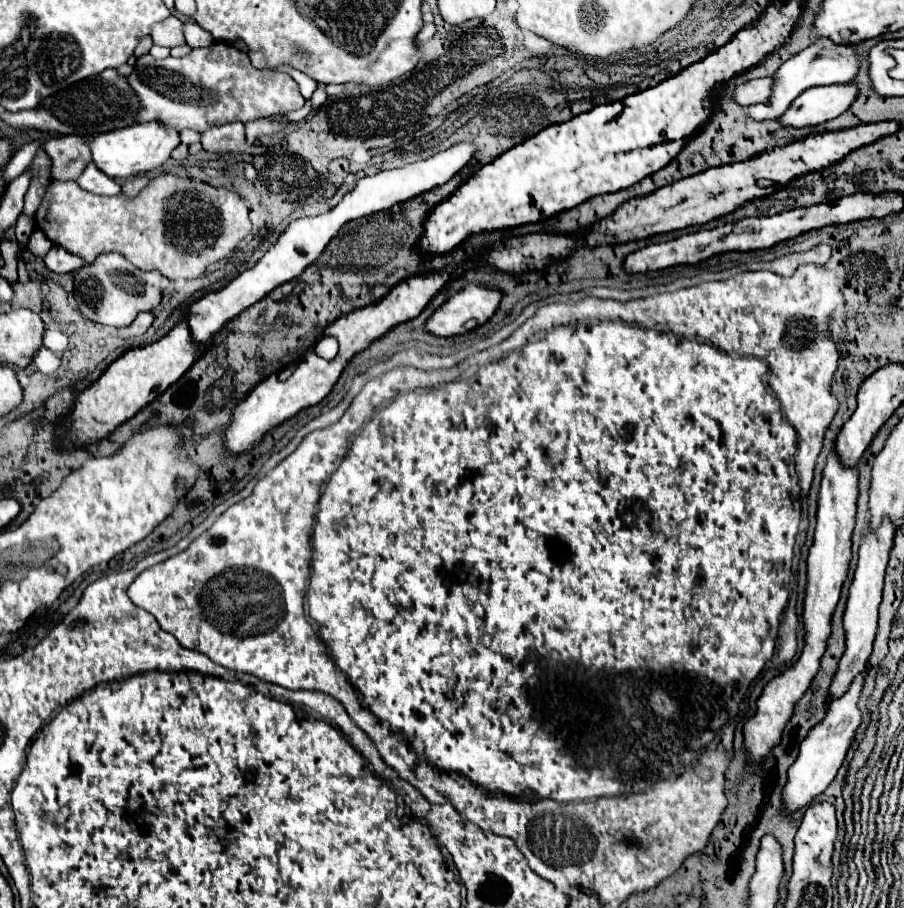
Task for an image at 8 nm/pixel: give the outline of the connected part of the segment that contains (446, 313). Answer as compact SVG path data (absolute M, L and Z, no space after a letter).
M469 283L431 315L425 329L441 337L467 333L493 317L501 297L503 293L497 287Z

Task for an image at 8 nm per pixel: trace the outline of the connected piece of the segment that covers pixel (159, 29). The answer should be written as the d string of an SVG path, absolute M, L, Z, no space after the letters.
M167 17L165 21L153 25L151 29L151 39L155 45L165 45L165 47L175 47L175 45L183 45L183 21L179 21L177 17Z

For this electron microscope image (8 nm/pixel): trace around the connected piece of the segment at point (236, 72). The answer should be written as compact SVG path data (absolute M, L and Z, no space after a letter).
M223 41L211 47L191 49L189 55L179 59L171 55L165 59L143 55L137 59L127 81L141 103L133 119L137 123L159 121L177 131L193 129L201 133L213 125L231 121L247 123L259 117L289 113L305 105L291 75L271 69L255 69L247 53Z

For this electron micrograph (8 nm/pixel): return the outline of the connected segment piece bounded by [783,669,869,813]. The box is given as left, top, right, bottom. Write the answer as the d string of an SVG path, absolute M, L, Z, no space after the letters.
M865 669L861 675L857 675L853 679L853 685L849 685L849 689L833 699L827 707L827 715L823 721L819 721L811 731L809 735L803 739L801 747L799 747L799 757L797 761L789 767L789 781L783 789L783 803L785 803L785 809L789 813L805 807L807 803L811 803L819 793L823 793L829 785L829 781L835 779L845 755L847 755L847 749L849 745L853 743L855 739L855 733L861 725L861 711L857 707L859 703L859 697L861 697L861 689L865 685L865 679L867 679L867 673L869 669Z

